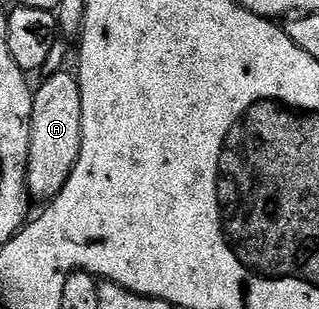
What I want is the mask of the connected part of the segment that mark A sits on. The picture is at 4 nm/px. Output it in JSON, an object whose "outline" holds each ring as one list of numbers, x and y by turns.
{"outline":[[57,72,43,79,45,82,35,87,32,95,32,135,30,136,30,152,28,153,28,192,33,199,51,200,62,192,74,164,78,160,78,152,82,148,82,92,77,75]]}

